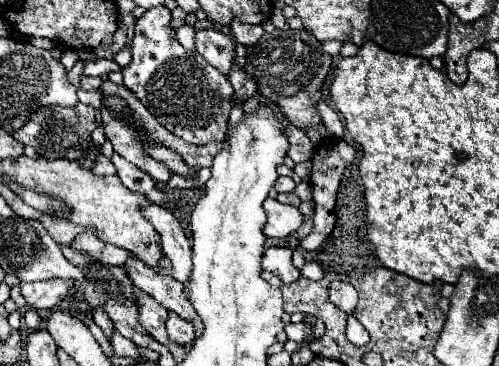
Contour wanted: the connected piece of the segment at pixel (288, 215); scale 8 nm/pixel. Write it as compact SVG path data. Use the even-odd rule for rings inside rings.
M276 199L264 201L266 211L266 225L264 235L266 237L278 237L284 239L288 235L294 235L302 225L302 213L292 205L282 205Z

